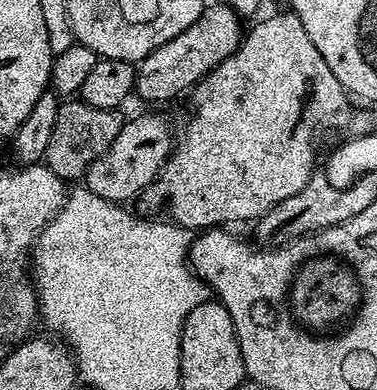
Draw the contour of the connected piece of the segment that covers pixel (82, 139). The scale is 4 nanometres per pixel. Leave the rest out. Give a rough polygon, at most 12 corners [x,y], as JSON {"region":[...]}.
{"region":[[81,98],[59,102],[44,160],[81,180],[124,119]]}

